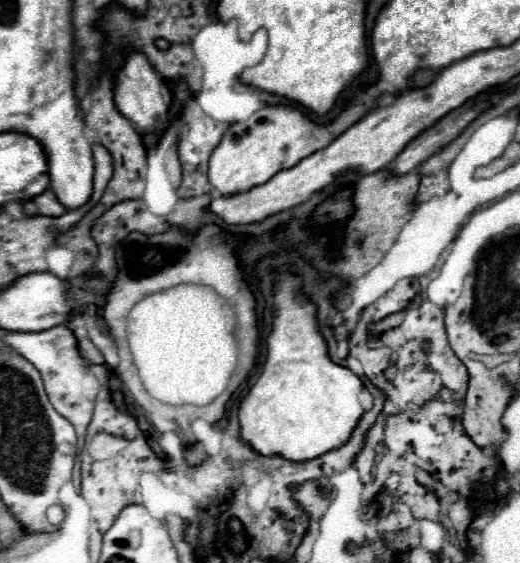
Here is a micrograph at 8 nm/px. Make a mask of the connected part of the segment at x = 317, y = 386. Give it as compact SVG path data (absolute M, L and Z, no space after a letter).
M277 274L273 278L273 328L265 340L267 360L259 380L251 386L247 396L239 404L239 424L241 442L249 444L261 456L281 456L291 462L305 462L319 458L321 454L343 446L365 408L359 402L359 392L365 388L361 378L349 368L335 364L329 358L327 342L319 332L317 306L303 292L303 280L299 274Z

